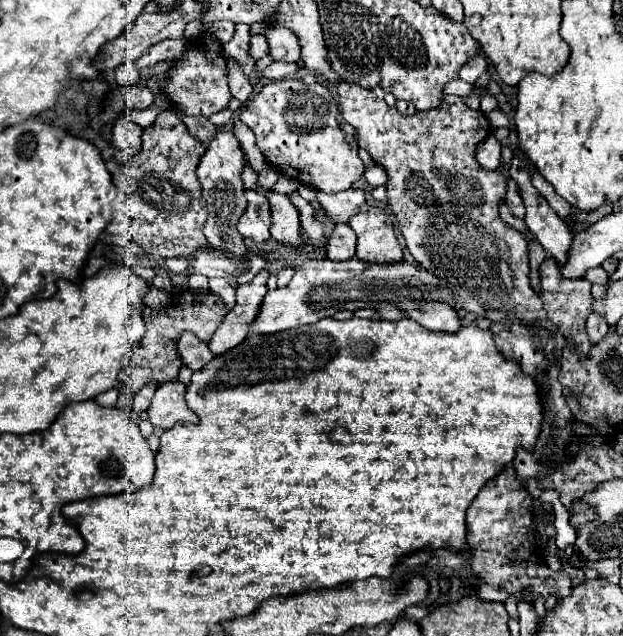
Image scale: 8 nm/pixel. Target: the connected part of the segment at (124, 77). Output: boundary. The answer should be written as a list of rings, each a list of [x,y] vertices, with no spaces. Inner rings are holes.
[[[125,62],[117,68],[117,82],[121,86],[135,86],[135,84],[139,84],[139,80],[141,80],[141,76],[139,76],[135,62]]]

